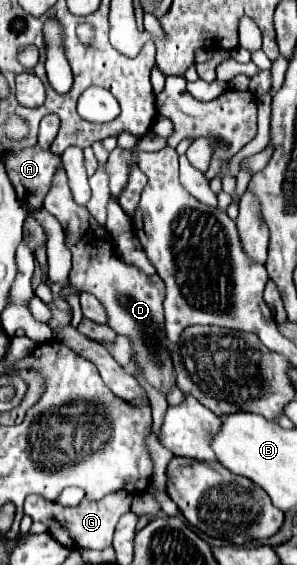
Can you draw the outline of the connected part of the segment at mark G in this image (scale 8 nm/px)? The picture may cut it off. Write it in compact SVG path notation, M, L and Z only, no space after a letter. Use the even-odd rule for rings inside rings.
M115 491L105 495L101 501L89 501L83 499L77 507L61 507L57 503L49 503L43 497L31 495L25 501L25 515L31 515L33 521L43 521L49 529L53 529L53 537L57 541L61 541L61 545L67 545L69 549L81 549L81 547L89 547L89 549L107 549L111 547L113 541L113 531L115 525L119 521L119 517L127 511L131 511L131 499L133 495L127 491Z

